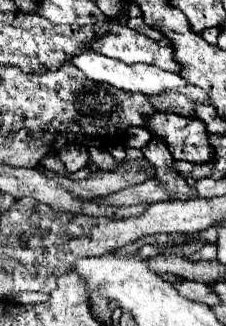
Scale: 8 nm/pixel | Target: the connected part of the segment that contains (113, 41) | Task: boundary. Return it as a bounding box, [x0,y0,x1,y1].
[90,21,180,71]

